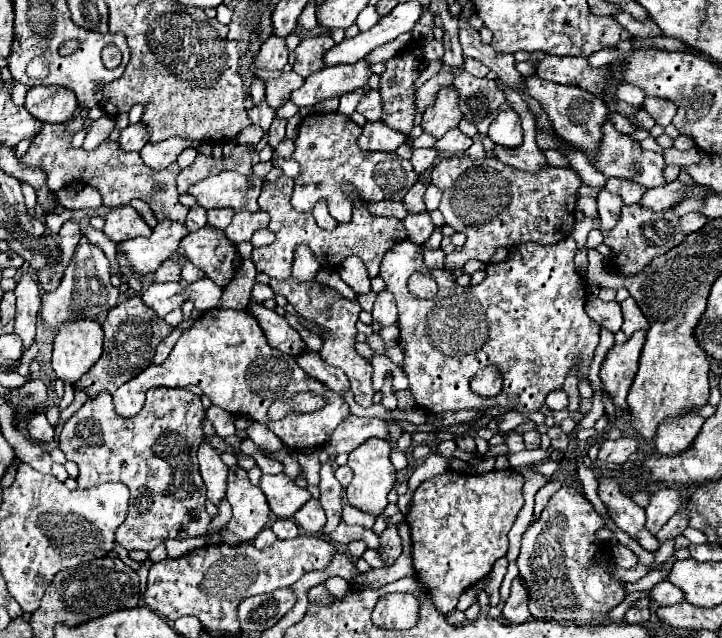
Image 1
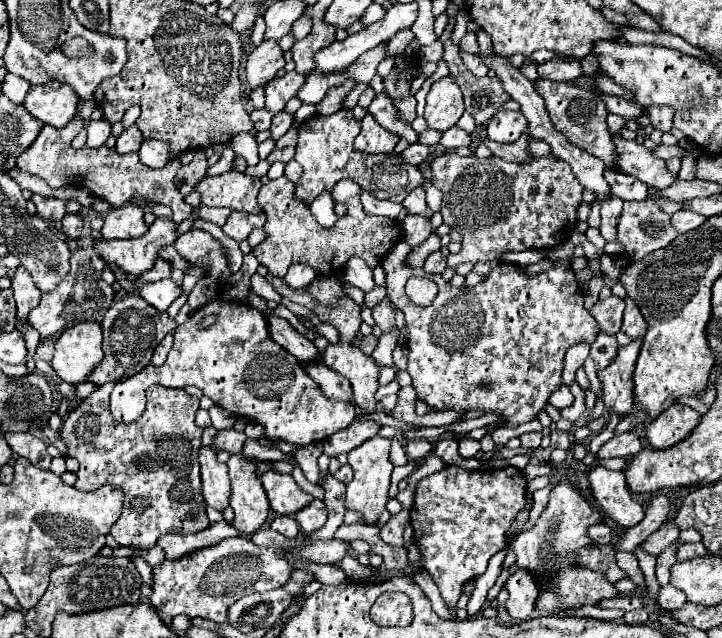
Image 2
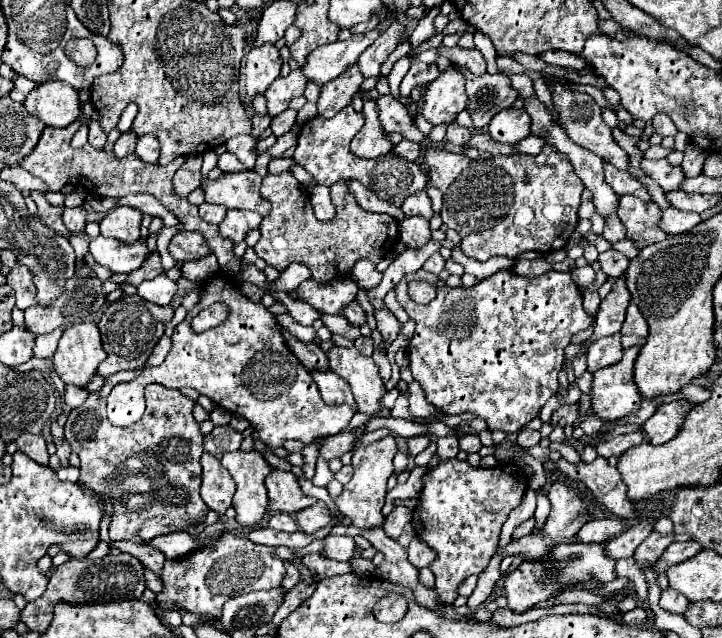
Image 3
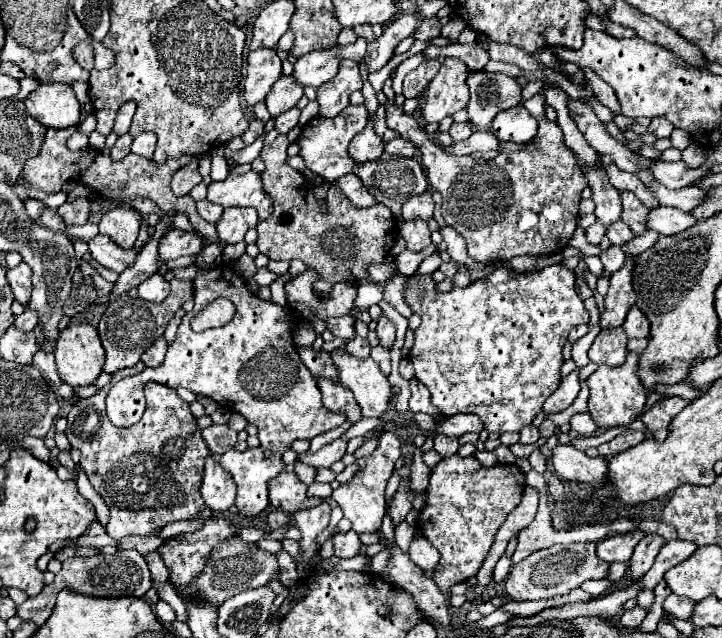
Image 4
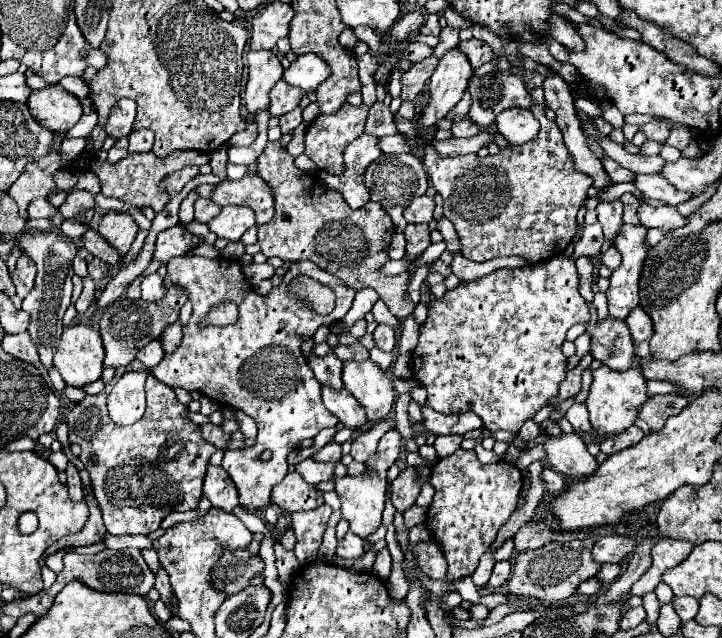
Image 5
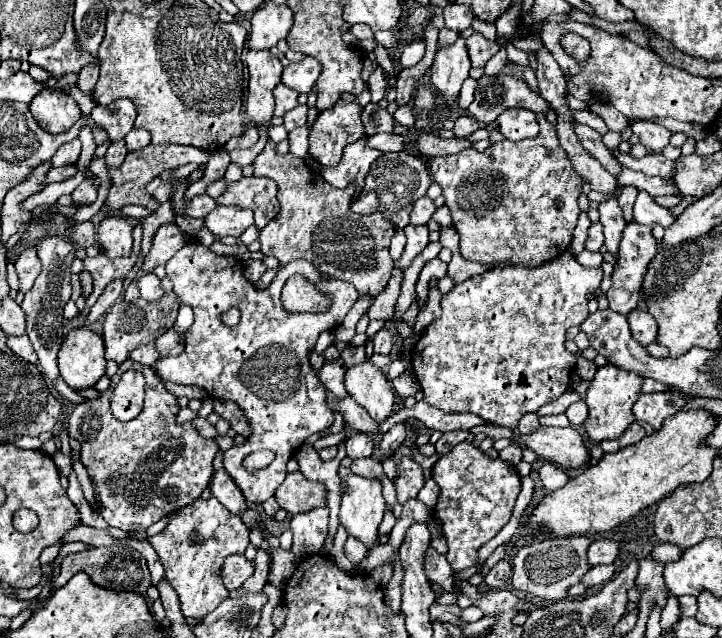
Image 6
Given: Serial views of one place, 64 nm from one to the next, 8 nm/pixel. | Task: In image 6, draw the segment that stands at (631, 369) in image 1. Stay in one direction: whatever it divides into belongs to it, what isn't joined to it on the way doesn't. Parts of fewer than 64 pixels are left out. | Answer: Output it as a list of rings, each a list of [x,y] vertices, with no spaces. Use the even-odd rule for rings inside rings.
[[[612,364],[598,368],[594,380],[590,382],[590,388],[586,390],[586,400],[584,400],[588,404],[588,418],[584,420],[584,430],[592,442],[618,438],[634,422],[632,406],[642,392],[640,388],[642,388],[642,376],[638,376],[636,372],[626,372]]]

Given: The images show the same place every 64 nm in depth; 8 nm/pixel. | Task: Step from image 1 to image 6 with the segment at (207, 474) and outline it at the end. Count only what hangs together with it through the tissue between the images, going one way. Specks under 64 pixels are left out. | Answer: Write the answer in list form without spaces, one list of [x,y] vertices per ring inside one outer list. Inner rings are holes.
[[[224,468],[214,472],[210,488],[212,488],[212,496],[216,496],[232,514],[238,516],[244,510],[248,510],[244,494],[240,492],[240,488],[236,486],[236,482],[228,476],[228,472]]]

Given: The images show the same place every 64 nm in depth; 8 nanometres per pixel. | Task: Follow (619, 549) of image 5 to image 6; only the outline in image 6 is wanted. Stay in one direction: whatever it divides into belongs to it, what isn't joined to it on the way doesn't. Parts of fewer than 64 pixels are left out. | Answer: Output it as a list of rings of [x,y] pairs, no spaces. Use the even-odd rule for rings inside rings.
[[[596,540],[588,548],[588,564],[598,566],[598,564],[612,564],[618,556],[618,544],[612,540]]]

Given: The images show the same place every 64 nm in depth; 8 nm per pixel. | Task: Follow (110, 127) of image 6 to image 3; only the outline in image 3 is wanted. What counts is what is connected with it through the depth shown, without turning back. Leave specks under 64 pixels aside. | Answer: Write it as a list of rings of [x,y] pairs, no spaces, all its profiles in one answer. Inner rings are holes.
[[[128,104],[128,106],[124,108],[124,112],[122,112],[120,122],[118,122],[116,128],[118,128],[120,132],[128,132],[128,130],[130,130],[130,124],[132,124],[132,120],[134,120],[134,116],[136,116],[136,112],[138,112],[136,104]]]

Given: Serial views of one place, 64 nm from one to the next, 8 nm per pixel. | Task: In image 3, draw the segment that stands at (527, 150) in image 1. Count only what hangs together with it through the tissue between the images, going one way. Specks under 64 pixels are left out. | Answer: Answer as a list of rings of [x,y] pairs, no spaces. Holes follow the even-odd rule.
[[[476,132],[470,138],[470,142],[462,148],[464,148],[464,152],[468,152],[468,148],[476,148],[476,150],[486,150],[490,154],[514,154],[514,148],[510,144],[500,144],[500,142],[492,140],[492,136],[488,136],[488,132]]]

